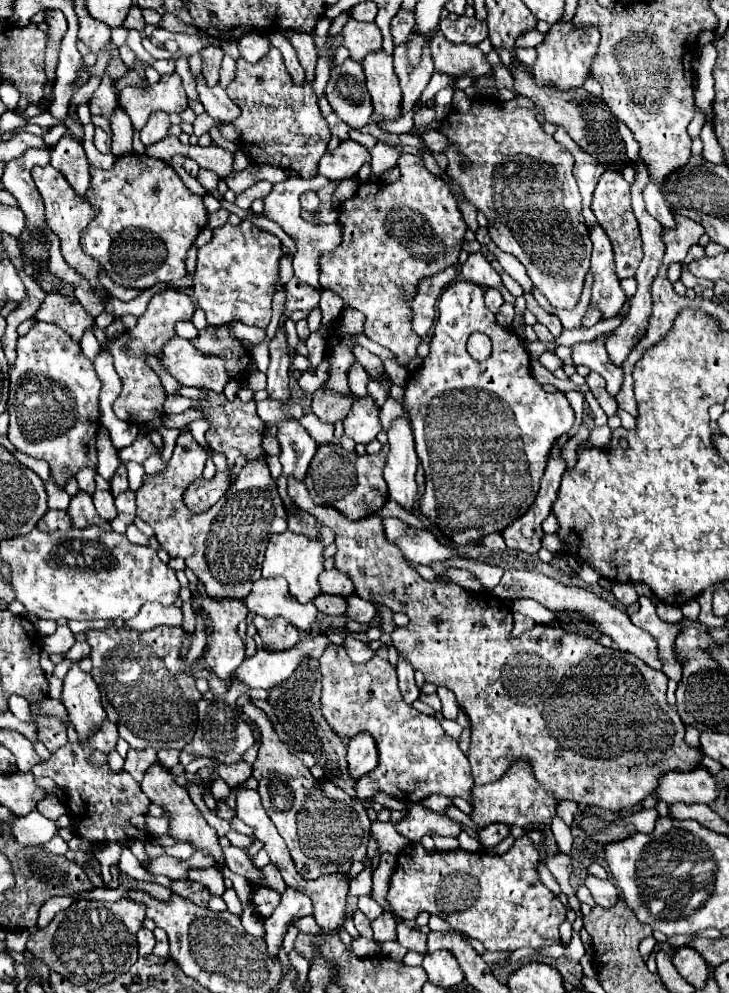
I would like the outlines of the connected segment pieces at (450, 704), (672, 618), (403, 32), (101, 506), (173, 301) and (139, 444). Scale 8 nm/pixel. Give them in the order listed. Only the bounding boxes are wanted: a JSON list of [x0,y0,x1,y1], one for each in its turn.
[[438,686,460,720],[657,602,683,623],[390,10,412,46],[94,476,116,520],[102,290,196,424],[118,436,156,464]]

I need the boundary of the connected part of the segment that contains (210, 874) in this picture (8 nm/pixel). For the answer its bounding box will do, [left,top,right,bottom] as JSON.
[188,868,226,896]

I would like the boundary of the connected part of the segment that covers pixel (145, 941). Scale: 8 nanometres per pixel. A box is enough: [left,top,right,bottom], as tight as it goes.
[138,928,154,956]

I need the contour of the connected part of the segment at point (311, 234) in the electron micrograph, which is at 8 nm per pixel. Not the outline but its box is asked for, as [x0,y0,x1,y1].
[264,176,342,290]

